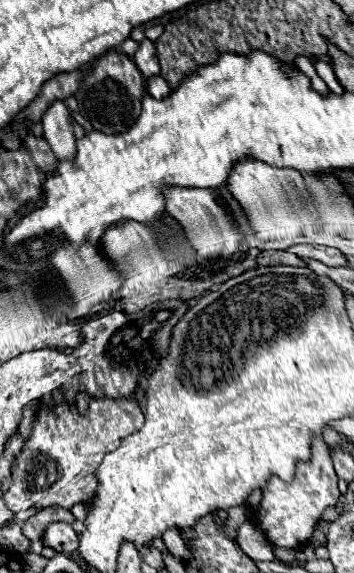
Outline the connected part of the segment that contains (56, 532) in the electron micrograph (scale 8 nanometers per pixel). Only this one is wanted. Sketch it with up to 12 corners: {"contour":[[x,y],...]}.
{"contour":[[54,522],[44,530],[44,546],[72,554],[78,534],[66,522]]}

